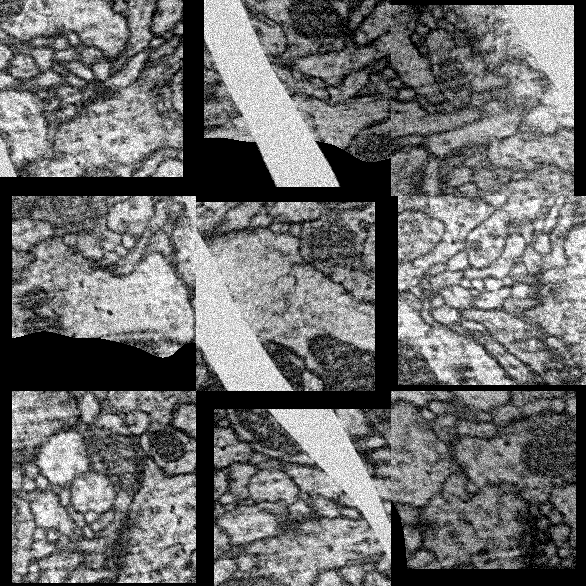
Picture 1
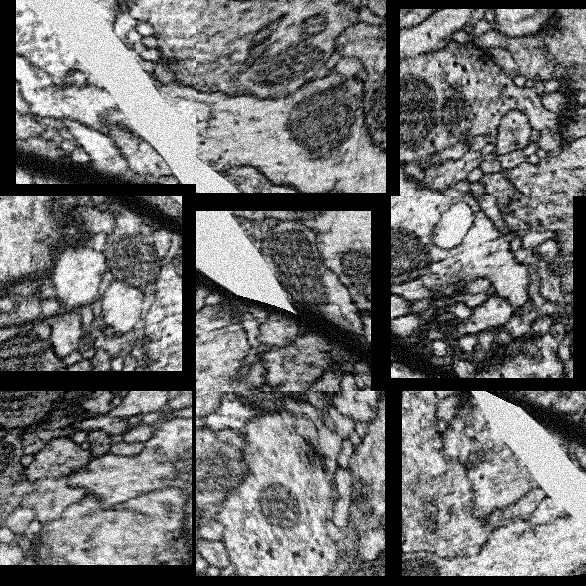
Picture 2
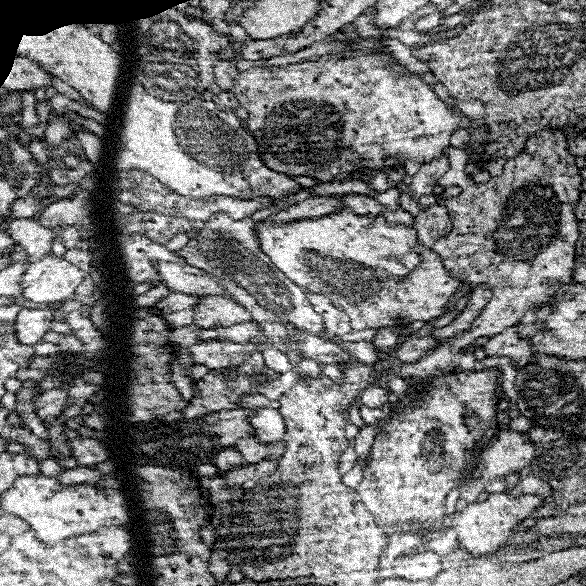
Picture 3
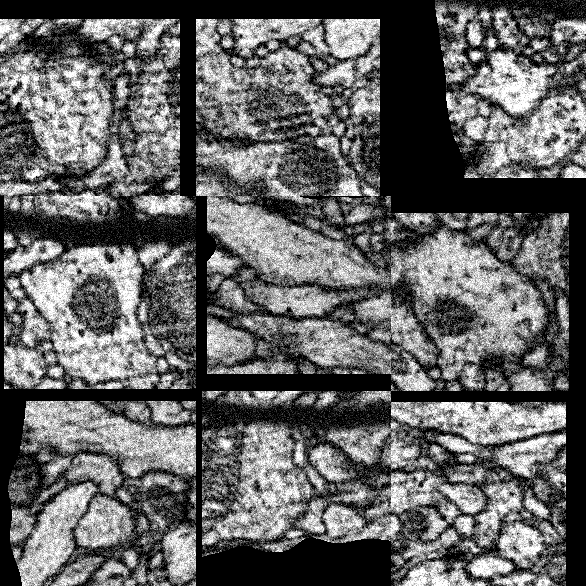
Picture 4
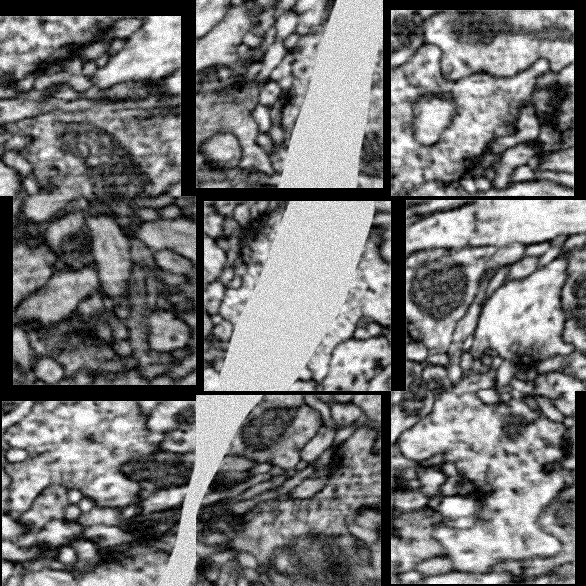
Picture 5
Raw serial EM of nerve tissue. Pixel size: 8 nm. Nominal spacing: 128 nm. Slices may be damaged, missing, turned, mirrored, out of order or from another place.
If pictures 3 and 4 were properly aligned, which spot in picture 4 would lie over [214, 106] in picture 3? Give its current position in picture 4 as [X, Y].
[320, 135]

